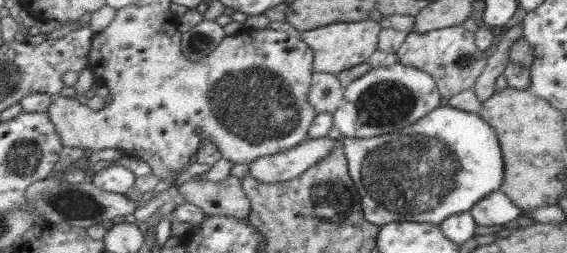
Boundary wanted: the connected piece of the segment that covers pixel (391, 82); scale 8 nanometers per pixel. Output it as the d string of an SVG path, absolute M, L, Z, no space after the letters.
M401 64L372 68L346 87L341 107L334 115L334 124L344 137L371 138L400 131L415 124L441 104L436 82L428 72Z

